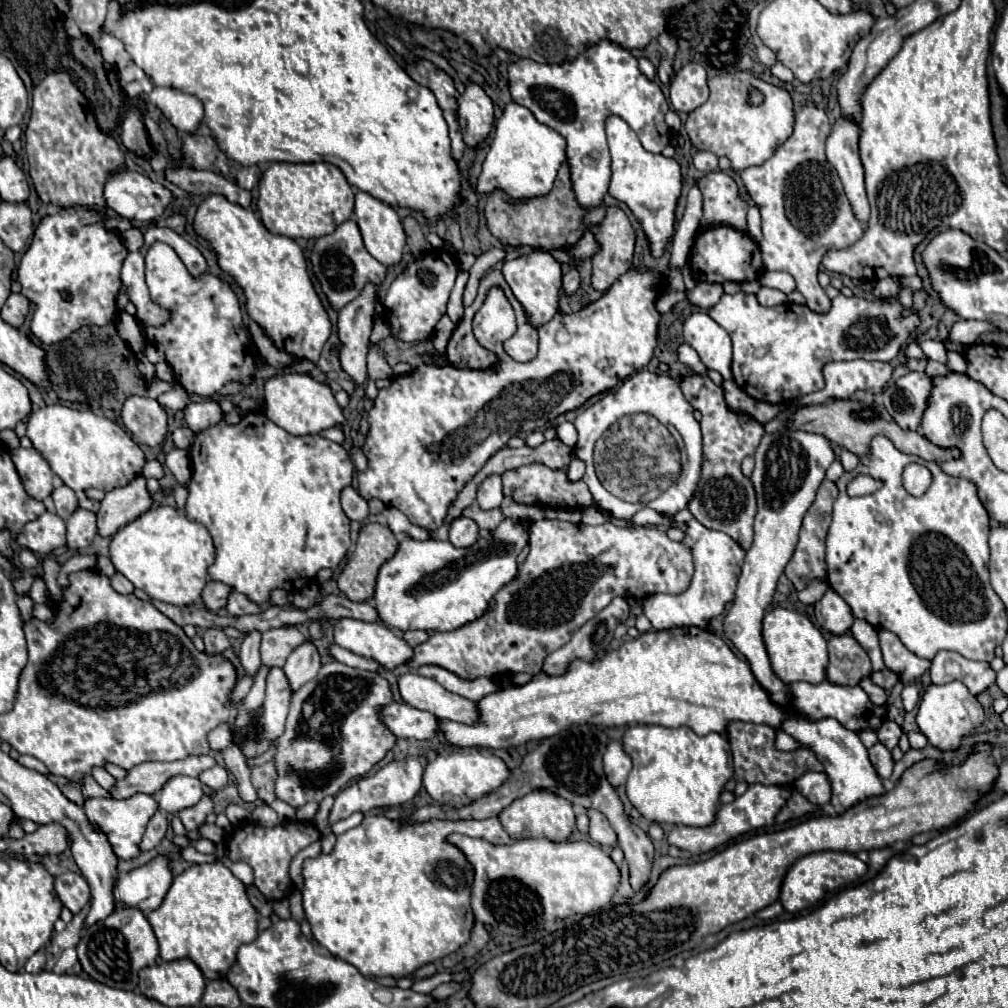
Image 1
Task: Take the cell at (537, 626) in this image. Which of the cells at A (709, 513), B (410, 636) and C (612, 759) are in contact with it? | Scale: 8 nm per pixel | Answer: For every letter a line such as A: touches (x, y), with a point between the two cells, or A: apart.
A: apart
B: touches (421, 643)
C: apart

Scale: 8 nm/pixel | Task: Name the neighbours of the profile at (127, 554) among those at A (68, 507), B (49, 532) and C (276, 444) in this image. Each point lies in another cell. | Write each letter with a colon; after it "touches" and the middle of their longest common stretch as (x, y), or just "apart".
A: apart
B: apart
C: touches (210, 537)

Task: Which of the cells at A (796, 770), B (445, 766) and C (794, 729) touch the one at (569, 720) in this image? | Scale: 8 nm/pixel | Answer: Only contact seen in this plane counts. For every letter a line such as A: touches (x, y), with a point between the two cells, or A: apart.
A: touches (750, 722)
B: touches (466, 747)
C: touches (785, 721)

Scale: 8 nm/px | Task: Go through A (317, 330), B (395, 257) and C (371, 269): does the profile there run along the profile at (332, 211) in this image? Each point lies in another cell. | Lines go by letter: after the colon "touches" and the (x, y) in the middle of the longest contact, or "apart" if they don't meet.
A: touches (270, 230)
B: touches (354, 203)
C: touches (333, 230)

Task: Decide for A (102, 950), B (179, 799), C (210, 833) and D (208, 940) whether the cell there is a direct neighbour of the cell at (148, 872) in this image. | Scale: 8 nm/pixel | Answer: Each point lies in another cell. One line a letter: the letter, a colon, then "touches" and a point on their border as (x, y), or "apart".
A: touches (132, 907)
B: apart
C: apart
D: touches (163, 897)

